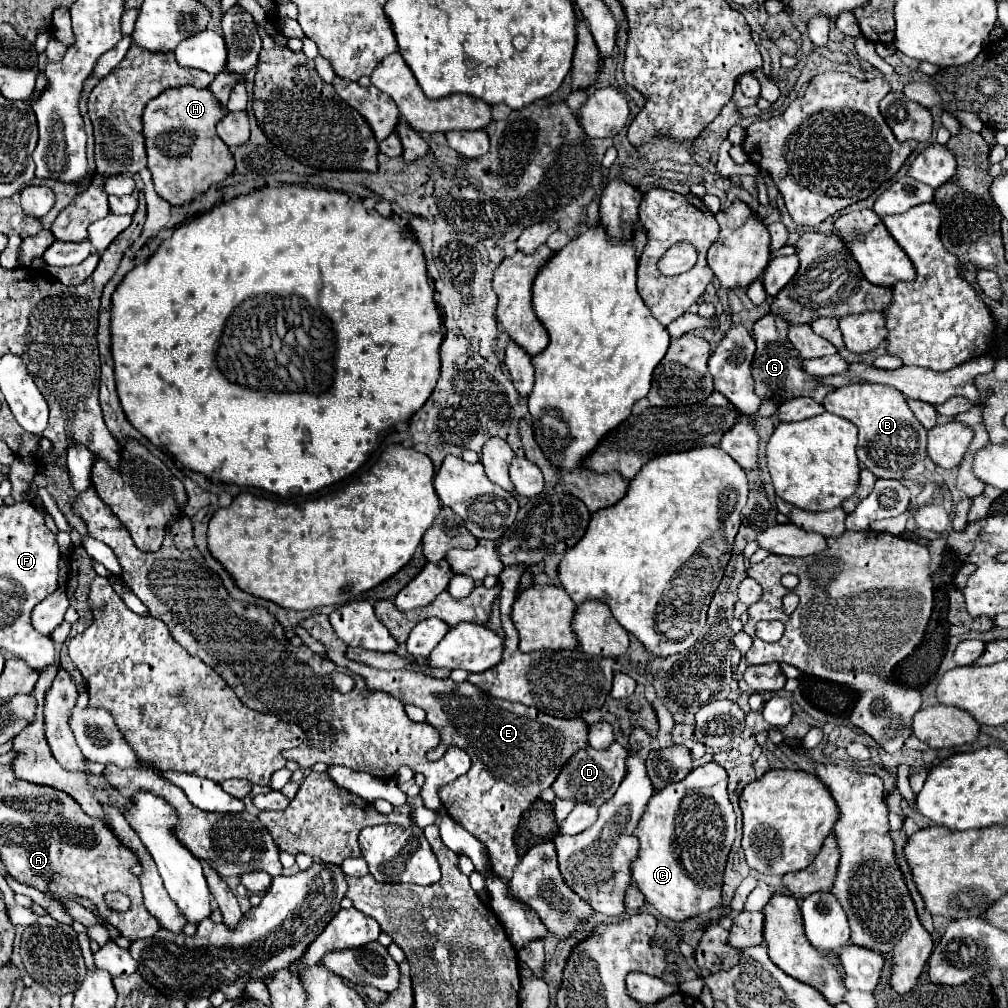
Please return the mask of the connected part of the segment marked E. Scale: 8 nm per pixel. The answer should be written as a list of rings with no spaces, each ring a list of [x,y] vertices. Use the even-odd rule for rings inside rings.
[[[312,615],[302,627],[328,649],[328,655],[336,665],[362,675],[368,689],[386,691],[404,705],[424,709],[426,723],[430,723],[442,737],[440,747],[432,751],[434,757],[440,757],[448,747],[460,747],[470,755],[470,771],[450,785],[444,785],[440,789],[440,799],[448,815],[486,845],[492,875],[510,879],[518,863],[514,833],[520,825],[522,813],[556,781],[564,763],[568,763],[576,751],[588,747],[588,723],[584,719],[550,717],[536,707],[494,699],[466,681],[454,683],[450,679],[434,679],[408,669],[382,671],[348,661],[342,655],[346,645],[334,633],[328,615]]]

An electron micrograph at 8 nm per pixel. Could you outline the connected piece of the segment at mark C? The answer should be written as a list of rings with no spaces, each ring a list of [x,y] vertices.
[[[710,761],[686,775],[684,781],[656,791],[636,829],[640,853],[632,877],[646,901],[672,921],[686,921],[722,905],[722,877],[736,837],[736,813],[728,799],[728,775]]]

